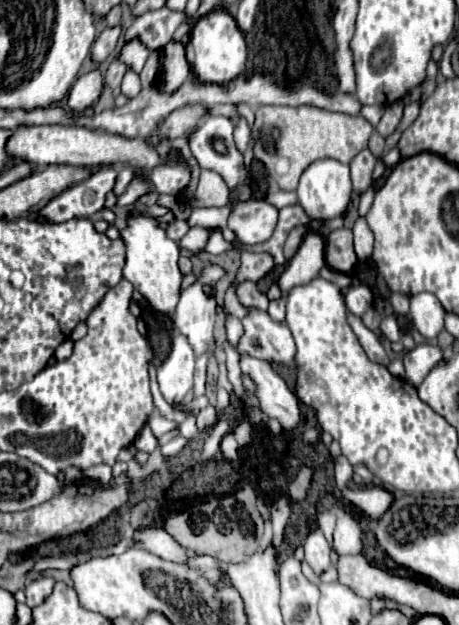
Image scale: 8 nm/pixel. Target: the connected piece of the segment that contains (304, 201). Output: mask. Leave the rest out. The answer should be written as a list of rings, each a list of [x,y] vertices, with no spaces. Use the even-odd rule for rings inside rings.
[[[322,160],[322,162],[314,162],[314,166],[310,166],[306,170],[306,174],[302,174],[300,184],[298,184],[298,200],[300,206],[304,208],[304,212],[310,218],[340,218],[346,214],[346,208],[350,204],[352,198],[352,180],[350,180],[350,168],[342,162],[334,162],[334,160]]]

